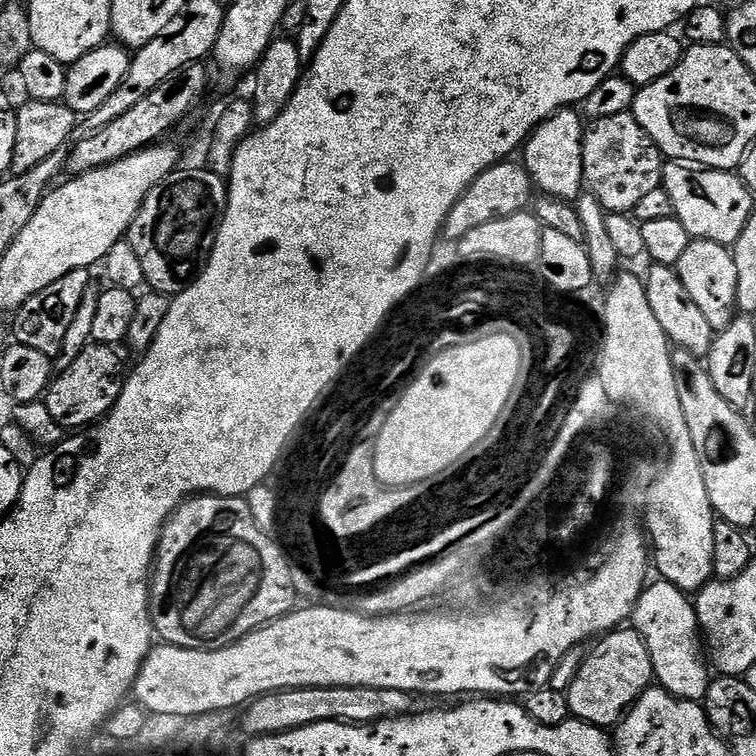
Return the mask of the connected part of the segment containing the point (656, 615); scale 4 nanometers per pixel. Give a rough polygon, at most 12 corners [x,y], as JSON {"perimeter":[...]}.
{"perimeter":[[653,581],[632,624],[659,685],[703,701],[712,674],[693,601]]}

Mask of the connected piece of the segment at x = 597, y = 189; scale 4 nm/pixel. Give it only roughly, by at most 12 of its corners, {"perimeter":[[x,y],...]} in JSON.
{"perimeter":[[631,112],[587,125],[582,166],[604,211],[662,187],[665,157]]}

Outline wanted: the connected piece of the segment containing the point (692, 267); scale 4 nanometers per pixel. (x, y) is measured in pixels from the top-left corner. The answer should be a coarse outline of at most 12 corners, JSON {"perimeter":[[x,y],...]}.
{"perimeter":[[693,240],[674,269],[714,332],[738,316],[731,247]]}

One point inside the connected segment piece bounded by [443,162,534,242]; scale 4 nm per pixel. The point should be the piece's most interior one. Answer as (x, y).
(506, 189)

